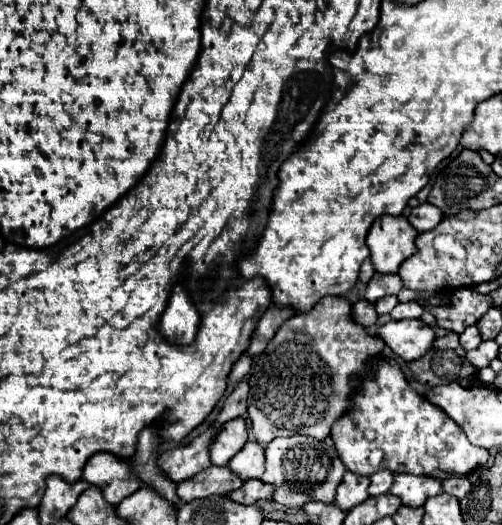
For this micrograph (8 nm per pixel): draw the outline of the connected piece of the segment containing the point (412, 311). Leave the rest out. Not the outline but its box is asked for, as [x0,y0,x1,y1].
[392,301,422,319]

